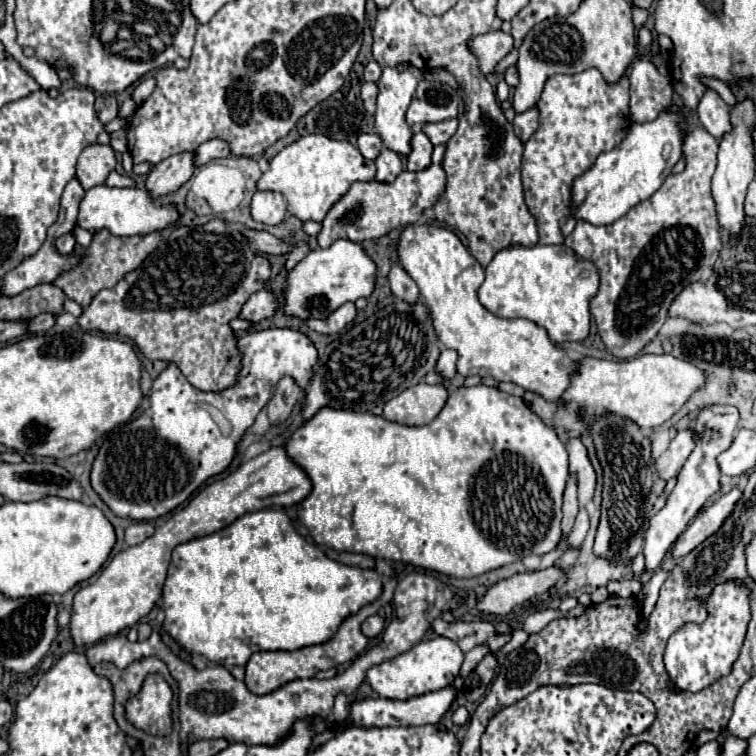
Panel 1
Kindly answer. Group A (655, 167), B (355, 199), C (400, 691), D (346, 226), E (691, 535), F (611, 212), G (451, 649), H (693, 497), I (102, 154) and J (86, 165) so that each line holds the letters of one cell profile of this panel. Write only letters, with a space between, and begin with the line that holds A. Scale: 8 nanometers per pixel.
A F
B D
C G
E
H
I J

